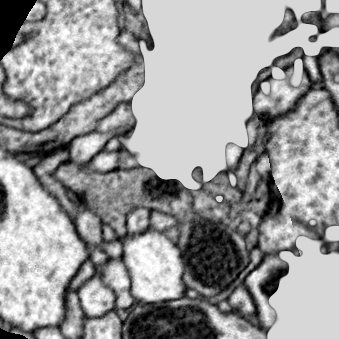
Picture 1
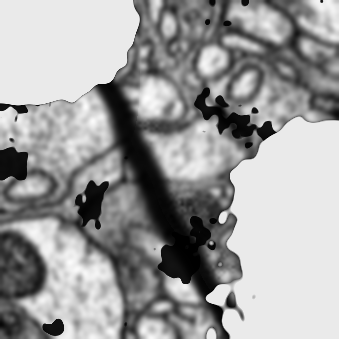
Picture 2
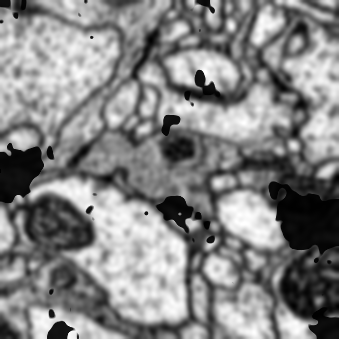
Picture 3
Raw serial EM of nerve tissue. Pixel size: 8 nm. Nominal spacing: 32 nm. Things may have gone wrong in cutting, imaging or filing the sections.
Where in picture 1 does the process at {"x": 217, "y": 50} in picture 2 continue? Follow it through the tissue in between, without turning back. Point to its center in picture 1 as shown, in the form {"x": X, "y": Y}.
{"x": 280, "y": 94}

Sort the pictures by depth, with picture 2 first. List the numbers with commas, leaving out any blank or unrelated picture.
2, 3, 1

